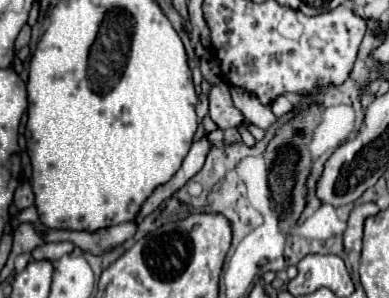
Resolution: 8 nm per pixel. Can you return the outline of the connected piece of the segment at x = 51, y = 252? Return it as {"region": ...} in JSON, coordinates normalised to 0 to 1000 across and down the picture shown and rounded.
{"region":[[[139,812],[139,819],[108,819],[98,832],[87,832],[82,866],[87,872],[134,872],[144,879],[149,866],[180,852],[190,839],[185,812]]]}

